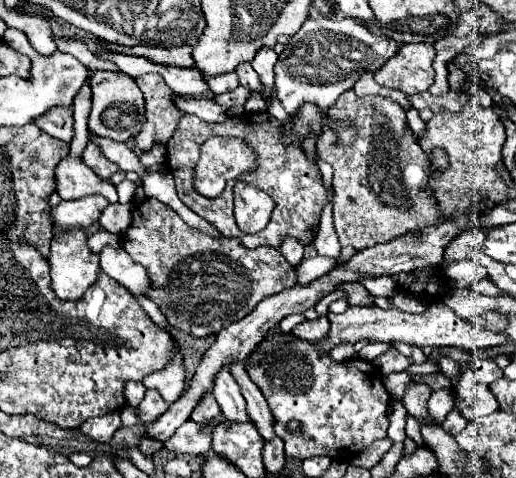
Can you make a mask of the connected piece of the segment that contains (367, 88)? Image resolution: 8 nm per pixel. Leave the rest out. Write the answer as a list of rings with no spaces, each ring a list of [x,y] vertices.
[[[365,72],[365,76],[361,76],[361,80],[357,80],[357,84],[353,86],[355,94],[357,96],[385,96],[385,98],[391,98],[391,100],[397,100],[403,108],[409,108],[411,104],[405,100],[405,94],[403,92],[397,92],[397,90],[389,90],[385,86],[379,86],[375,80],[373,80],[373,72]]]

